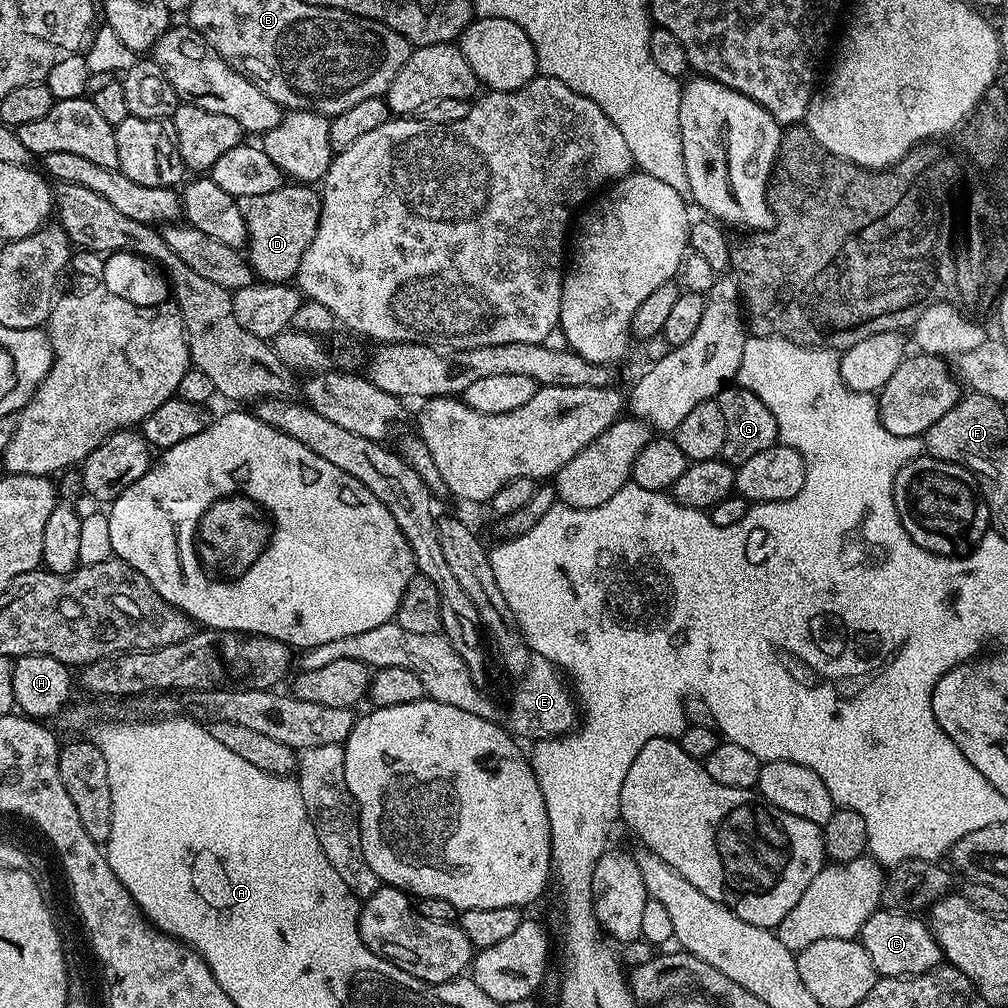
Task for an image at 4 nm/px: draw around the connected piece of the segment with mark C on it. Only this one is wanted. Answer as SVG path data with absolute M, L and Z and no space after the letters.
M877 910L870 914L870 918L866 918L858 939L866 954L870 954L870 962L874 962L874 970L881 977L920 976L933 968L939 968L942 963L942 953L935 934L916 914Z

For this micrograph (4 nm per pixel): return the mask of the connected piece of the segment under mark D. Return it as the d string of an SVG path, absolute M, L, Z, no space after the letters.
M285 182L278 190L270 190L270 194L239 197L242 217L248 227L246 259L261 281L269 284L295 281L302 254L306 254L310 242L314 242L318 230L321 199L315 187L299 182Z

